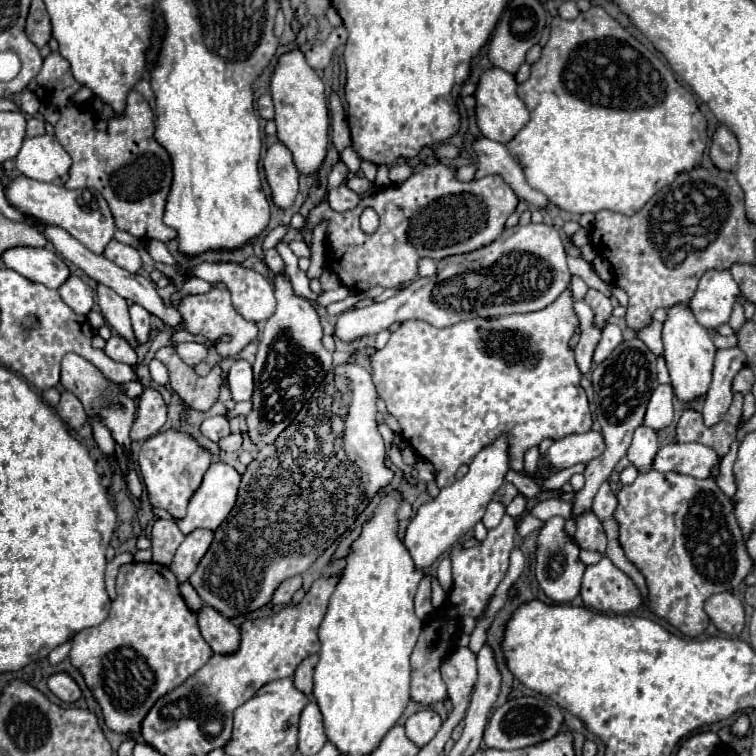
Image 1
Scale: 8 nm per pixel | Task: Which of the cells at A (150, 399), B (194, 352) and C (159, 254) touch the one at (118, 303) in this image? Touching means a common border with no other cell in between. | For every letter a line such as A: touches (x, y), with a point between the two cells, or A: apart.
A: apart
B: apart
C: apart

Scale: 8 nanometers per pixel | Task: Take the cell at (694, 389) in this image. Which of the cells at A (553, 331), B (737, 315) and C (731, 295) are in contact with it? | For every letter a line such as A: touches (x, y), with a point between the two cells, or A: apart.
A: apart
B: apart
C: touches (697, 319)

